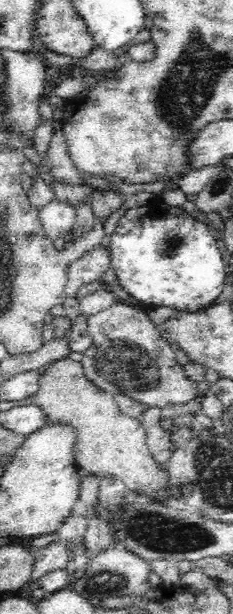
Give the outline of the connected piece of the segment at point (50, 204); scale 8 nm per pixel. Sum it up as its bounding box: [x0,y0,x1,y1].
[37,196,76,240]

